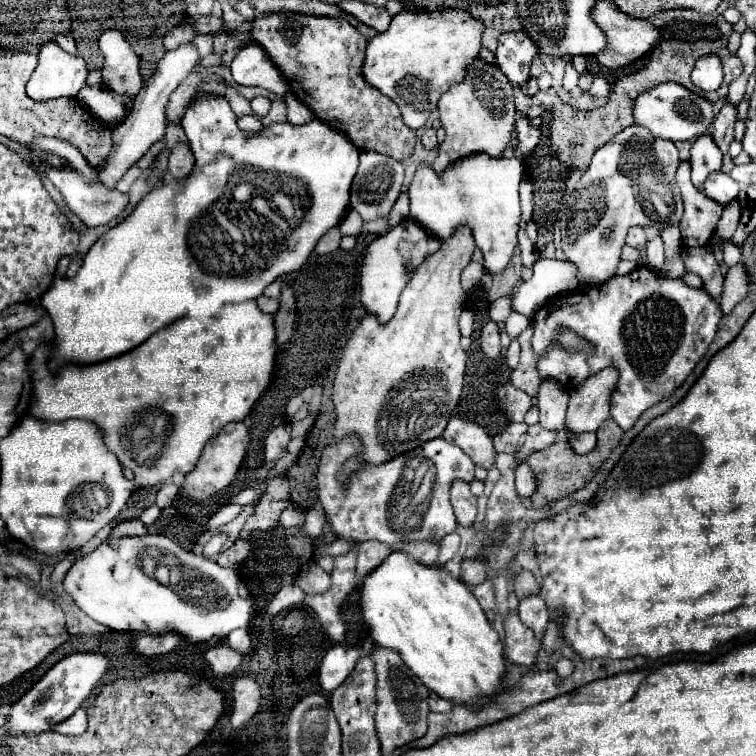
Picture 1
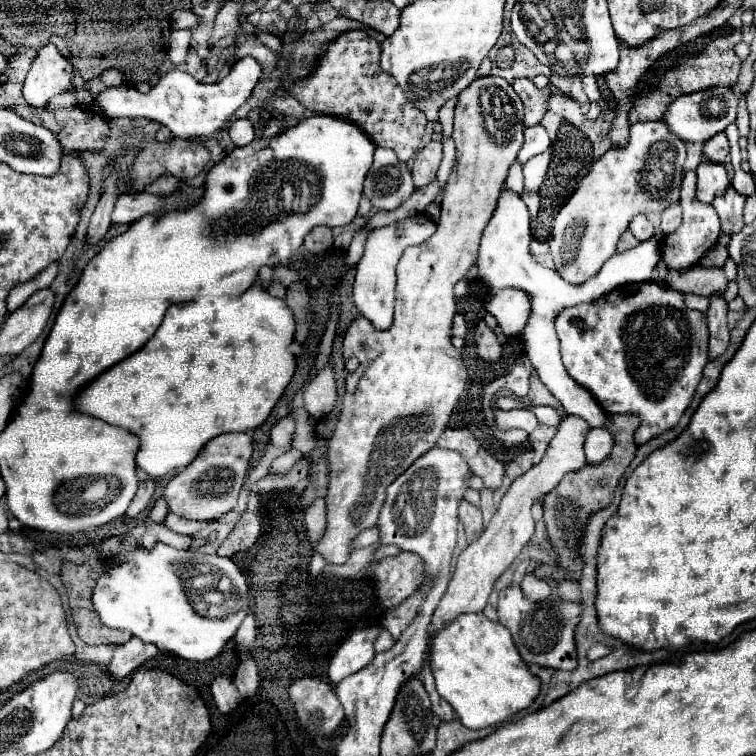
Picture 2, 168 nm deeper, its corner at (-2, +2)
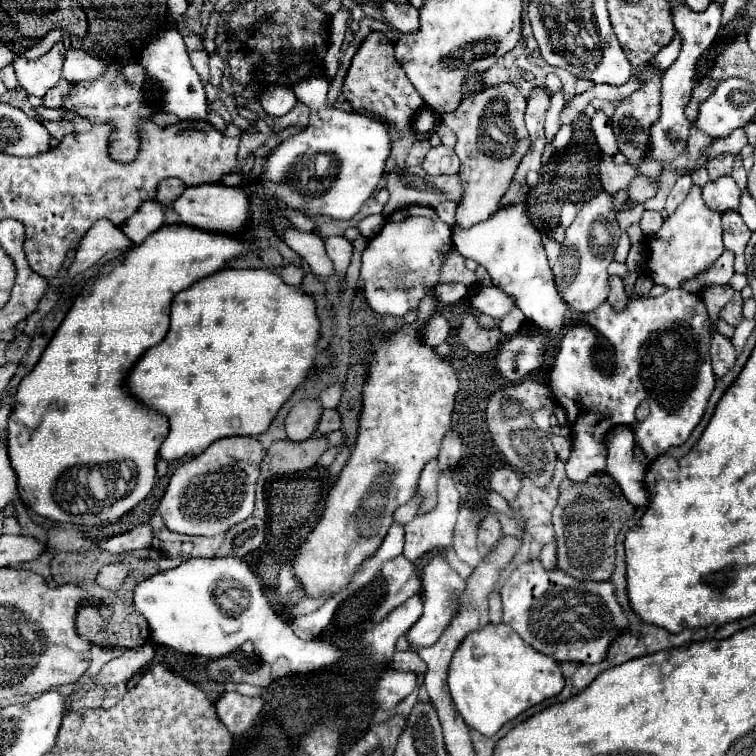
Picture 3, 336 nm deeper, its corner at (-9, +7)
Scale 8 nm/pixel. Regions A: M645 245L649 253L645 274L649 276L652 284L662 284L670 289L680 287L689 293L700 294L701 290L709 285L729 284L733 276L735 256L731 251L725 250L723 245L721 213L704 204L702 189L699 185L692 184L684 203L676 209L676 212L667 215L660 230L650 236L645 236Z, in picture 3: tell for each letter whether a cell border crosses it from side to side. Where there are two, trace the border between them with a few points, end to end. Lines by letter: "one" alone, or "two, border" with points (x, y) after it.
A: two, border (724, 249), (709, 265), (694, 276), (687, 278), (680, 286)

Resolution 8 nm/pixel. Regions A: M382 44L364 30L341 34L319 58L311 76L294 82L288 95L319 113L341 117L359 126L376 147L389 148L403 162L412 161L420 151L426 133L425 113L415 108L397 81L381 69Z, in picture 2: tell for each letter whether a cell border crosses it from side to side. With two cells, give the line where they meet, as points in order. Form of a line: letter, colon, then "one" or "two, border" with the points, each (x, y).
A: one

